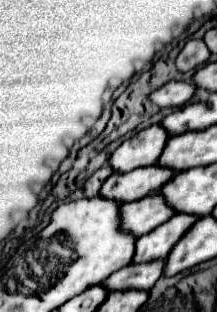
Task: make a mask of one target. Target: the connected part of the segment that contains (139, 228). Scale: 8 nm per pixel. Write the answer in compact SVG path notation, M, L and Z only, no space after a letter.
M150 194L142 200L122 204L122 208L118 208L118 216L120 216L120 228L138 238L164 224L168 218L172 218L174 210L166 206L162 196Z

